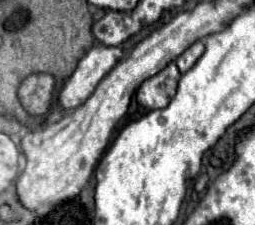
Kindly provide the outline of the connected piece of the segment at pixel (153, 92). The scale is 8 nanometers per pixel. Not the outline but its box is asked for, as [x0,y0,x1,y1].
[137,62,179,110]

